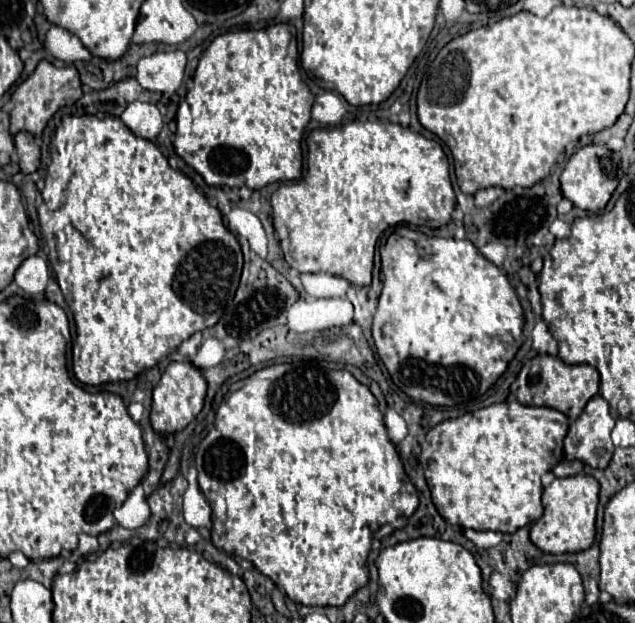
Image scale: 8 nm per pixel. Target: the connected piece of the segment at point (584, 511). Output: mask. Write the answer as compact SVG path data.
M574 475L554 479L542 493L544 513L532 525L530 539L544 553L574 553L584 551L596 537L596 507L598 507L598 481L592 475Z

